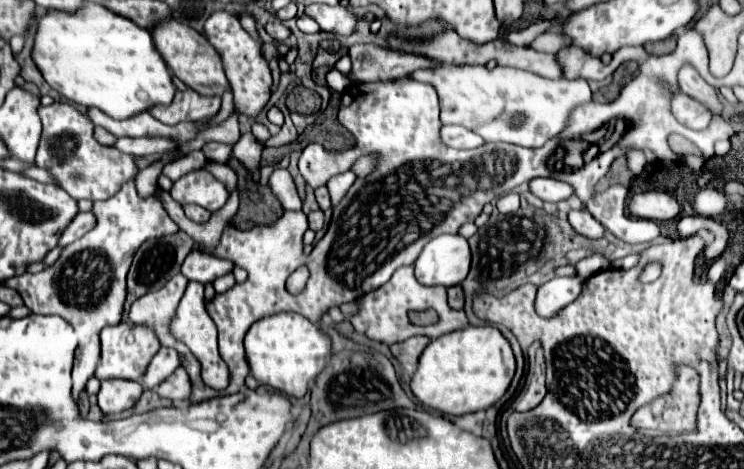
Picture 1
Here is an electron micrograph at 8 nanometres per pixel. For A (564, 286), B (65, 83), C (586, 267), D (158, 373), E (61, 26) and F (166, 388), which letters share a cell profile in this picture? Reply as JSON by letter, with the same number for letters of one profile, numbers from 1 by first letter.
{"A":1,"B":2,"C":3,"D":4,"E":2,"F":5}

